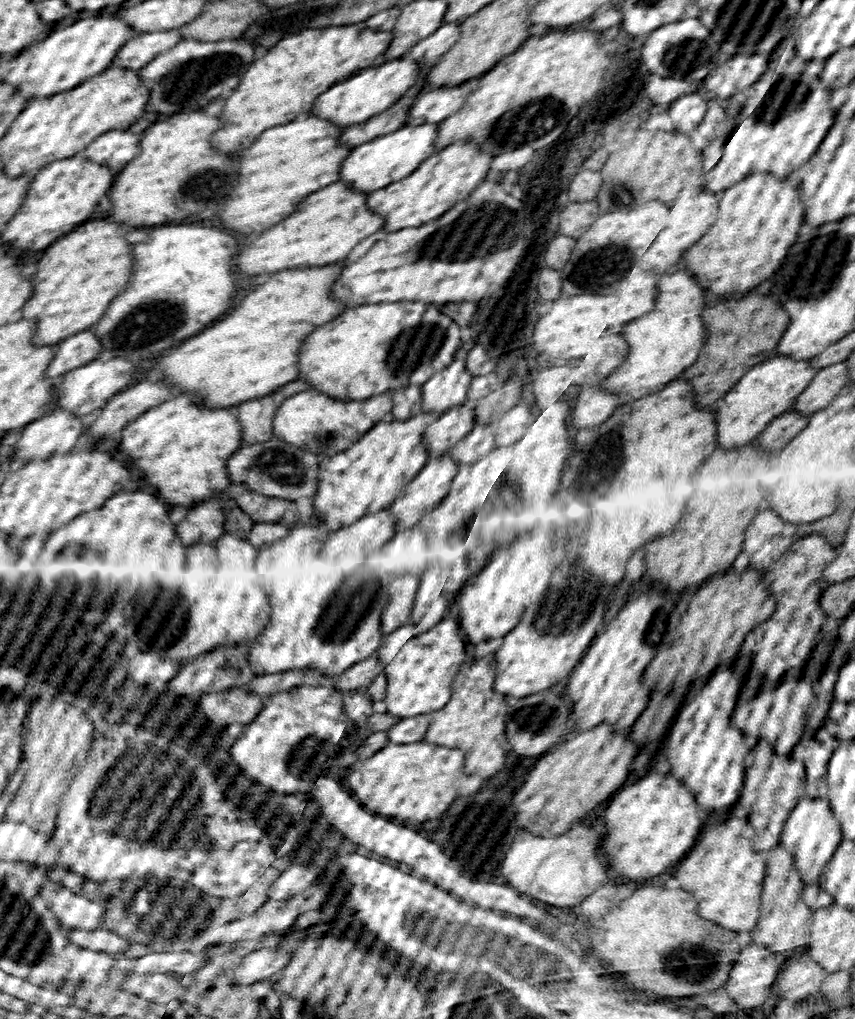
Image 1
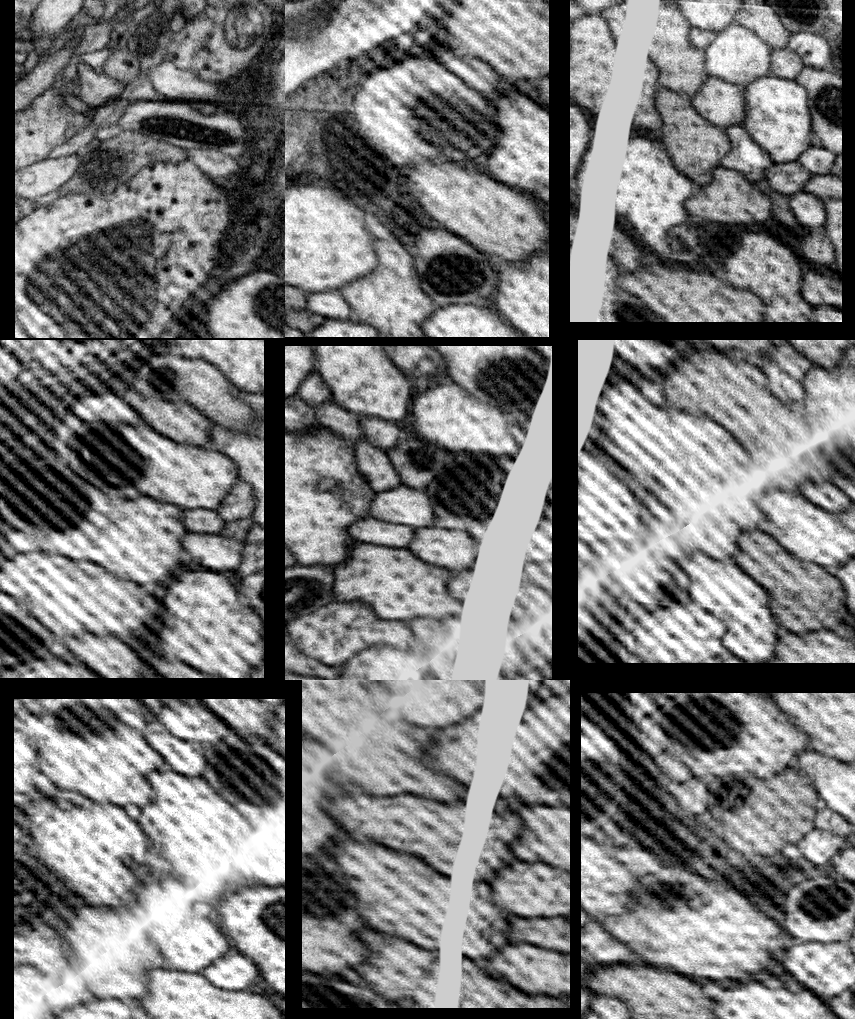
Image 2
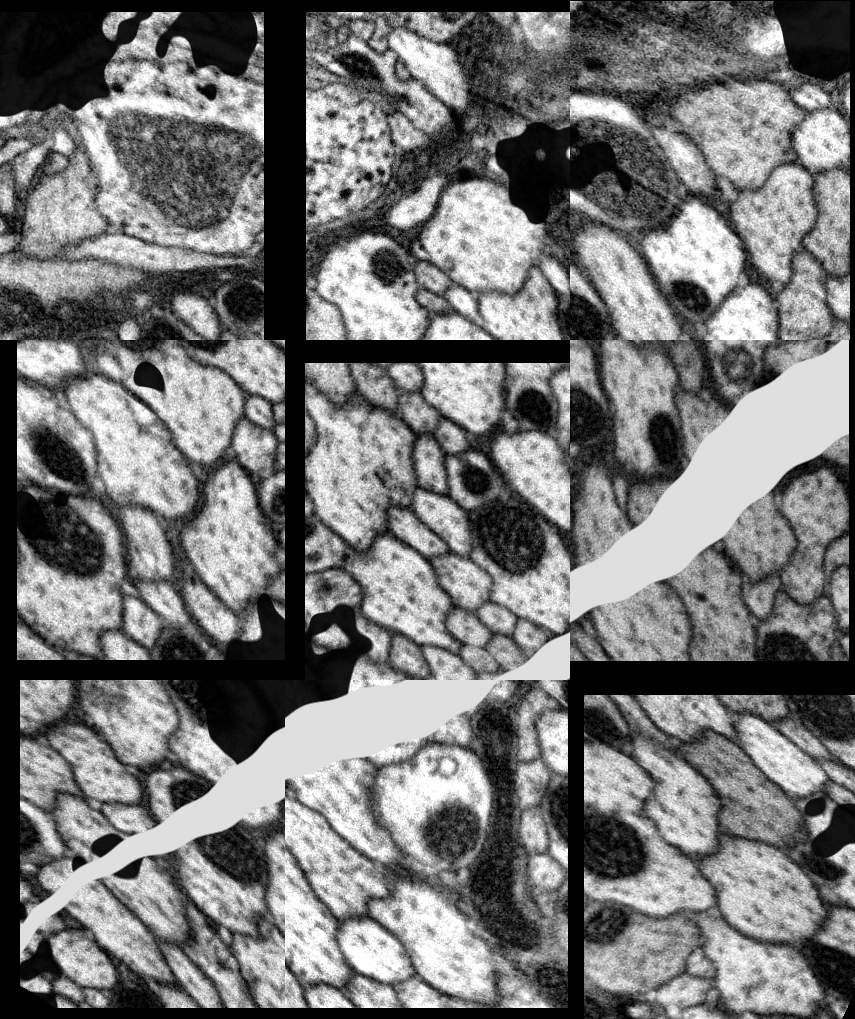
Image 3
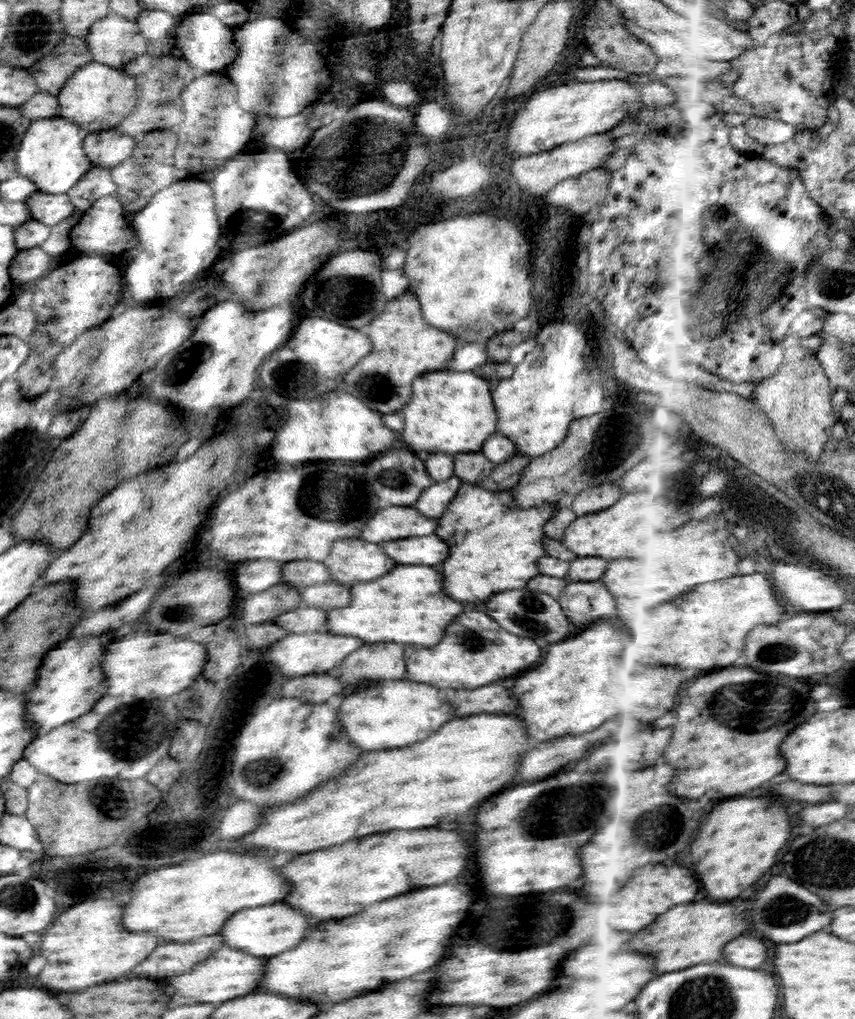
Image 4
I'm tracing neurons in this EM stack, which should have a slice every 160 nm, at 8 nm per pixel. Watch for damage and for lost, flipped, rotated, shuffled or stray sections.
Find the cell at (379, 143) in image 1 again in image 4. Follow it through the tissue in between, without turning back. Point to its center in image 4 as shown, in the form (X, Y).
(268, 932)

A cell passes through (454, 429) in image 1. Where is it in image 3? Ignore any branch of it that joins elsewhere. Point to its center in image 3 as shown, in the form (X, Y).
(464, 627)

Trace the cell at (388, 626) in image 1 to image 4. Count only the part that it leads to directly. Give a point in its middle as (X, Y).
(433, 504)

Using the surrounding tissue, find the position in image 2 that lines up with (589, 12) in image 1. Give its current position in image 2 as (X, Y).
(737, 980)

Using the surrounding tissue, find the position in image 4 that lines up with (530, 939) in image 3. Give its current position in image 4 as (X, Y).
(151, 845)

